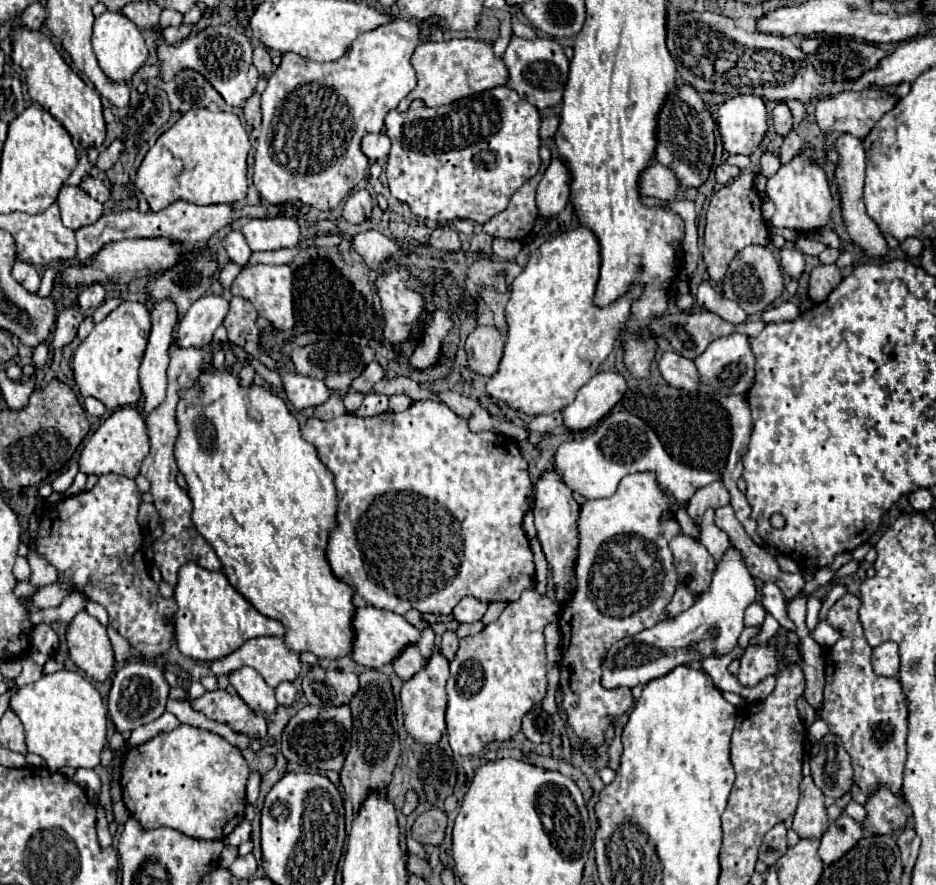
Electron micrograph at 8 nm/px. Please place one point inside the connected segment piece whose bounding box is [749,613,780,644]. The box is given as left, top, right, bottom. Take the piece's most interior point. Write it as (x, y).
(770, 627)

